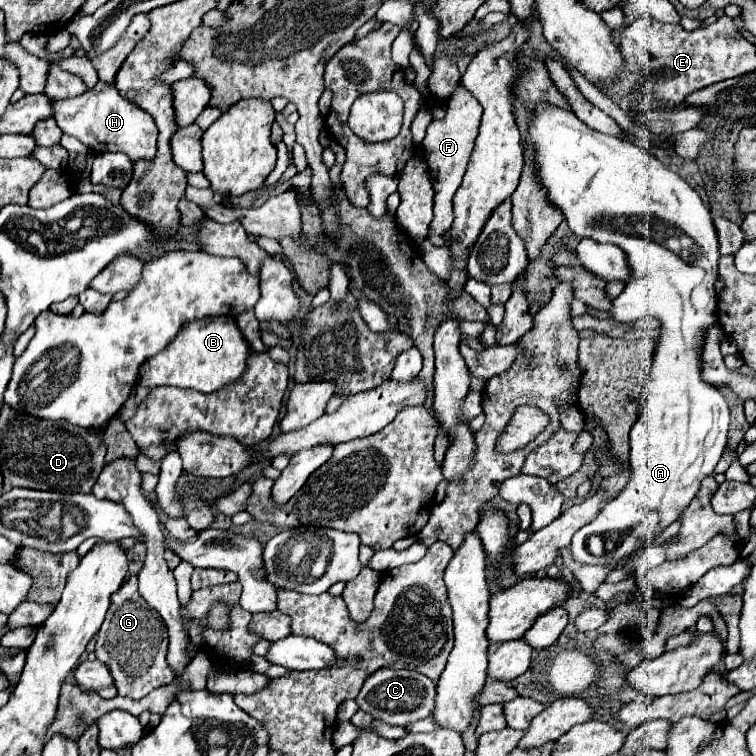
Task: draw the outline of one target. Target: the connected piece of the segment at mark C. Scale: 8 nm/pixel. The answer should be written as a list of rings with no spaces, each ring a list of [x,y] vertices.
[[[377,669],[375,673],[371,673],[371,677],[367,677],[367,683],[363,683],[355,701],[359,709],[373,715],[373,719],[387,725],[405,727],[411,721],[431,717],[431,709],[435,707],[435,693],[435,681],[423,677],[421,673],[415,673],[411,669]]]

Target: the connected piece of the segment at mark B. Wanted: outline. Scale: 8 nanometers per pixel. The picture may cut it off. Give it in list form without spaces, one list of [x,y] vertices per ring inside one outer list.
[[[213,317],[187,323],[177,339],[169,343],[161,353],[147,359],[139,371],[139,385],[159,387],[159,385],[175,385],[189,387],[201,393],[213,393],[225,385],[235,383],[243,371],[247,371],[247,357],[251,355],[251,347],[247,339],[241,335],[233,317]]]

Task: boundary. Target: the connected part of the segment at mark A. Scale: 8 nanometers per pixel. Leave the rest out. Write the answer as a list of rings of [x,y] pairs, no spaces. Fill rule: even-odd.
[[[539,103],[535,113],[533,113],[533,119],[529,123],[529,141],[533,143],[535,147],[535,165],[537,165],[537,173],[539,173],[539,179],[543,183],[543,187],[547,189],[549,193],[549,199],[561,207],[565,219],[567,219],[567,225],[571,227],[571,231],[577,235],[577,237],[591,237],[599,243],[615,243],[617,247],[623,249],[623,253],[627,255],[627,263],[629,263],[629,269],[631,269],[631,275],[625,283],[625,289],[619,297],[613,299],[613,307],[609,309],[611,315],[621,321],[621,323],[628,323],[628,320],[632,320],[632,313],[641,313],[641,317],[651,317],[651,319],[657,319],[661,325],[659,325],[659,339],[657,339],[657,347],[655,347],[655,353],[651,357],[651,365],[647,369],[647,397],[641,405],[641,411],[639,411],[639,419],[635,421],[633,429],[631,429],[631,479],[629,483],[625,485],[625,489],[603,509],[603,513],[599,513],[593,523],[581,527],[575,535],[573,535],[573,541],[571,541],[571,551],[573,551],[573,557],[575,561],[579,563],[585,563],[585,565],[609,565],[609,567],[615,567],[621,559],[633,555],[641,545],[649,543],[653,537],[657,537],[667,525],[671,525],[679,513],[687,507],[687,503],[695,497],[695,493],[699,491],[699,483],[709,477],[727,445],[727,433],[729,433],[729,405],[727,405],[727,399],[723,397],[723,393],[705,383],[703,381],[703,361],[701,361],[701,353],[703,353],[703,345],[705,345],[705,333],[707,329],[711,327],[719,327],[717,323],[717,297],[715,297],[715,281],[717,281],[717,261],[719,261],[719,235],[717,235],[717,229],[713,225],[713,217],[711,217],[711,211],[703,205],[701,197],[697,195],[697,191],[693,191],[673,169],[669,169],[663,161],[659,161],[653,153],[641,149],[639,145],[635,143],[629,143],[629,141],[623,141],[623,139],[617,139],[617,137],[609,137],[609,135],[603,135],[591,127],[587,127],[583,121],[579,121],[575,117],[575,113],[571,111],[565,111],[565,109],[559,109],[559,107],[553,107],[549,103]],[[591,535],[599,535],[605,543],[605,553],[601,557],[595,557],[589,553],[587,549],[587,539]]]

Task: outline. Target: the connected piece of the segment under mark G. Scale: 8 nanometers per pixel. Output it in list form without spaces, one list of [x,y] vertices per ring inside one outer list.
[[[131,575],[111,597],[111,607],[97,633],[97,659],[109,667],[119,695],[143,699],[153,689],[175,679],[173,669],[167,667],[167,647],[167,627],[155,609],[143,607],[143,597],[137,591],[137,575]]]

